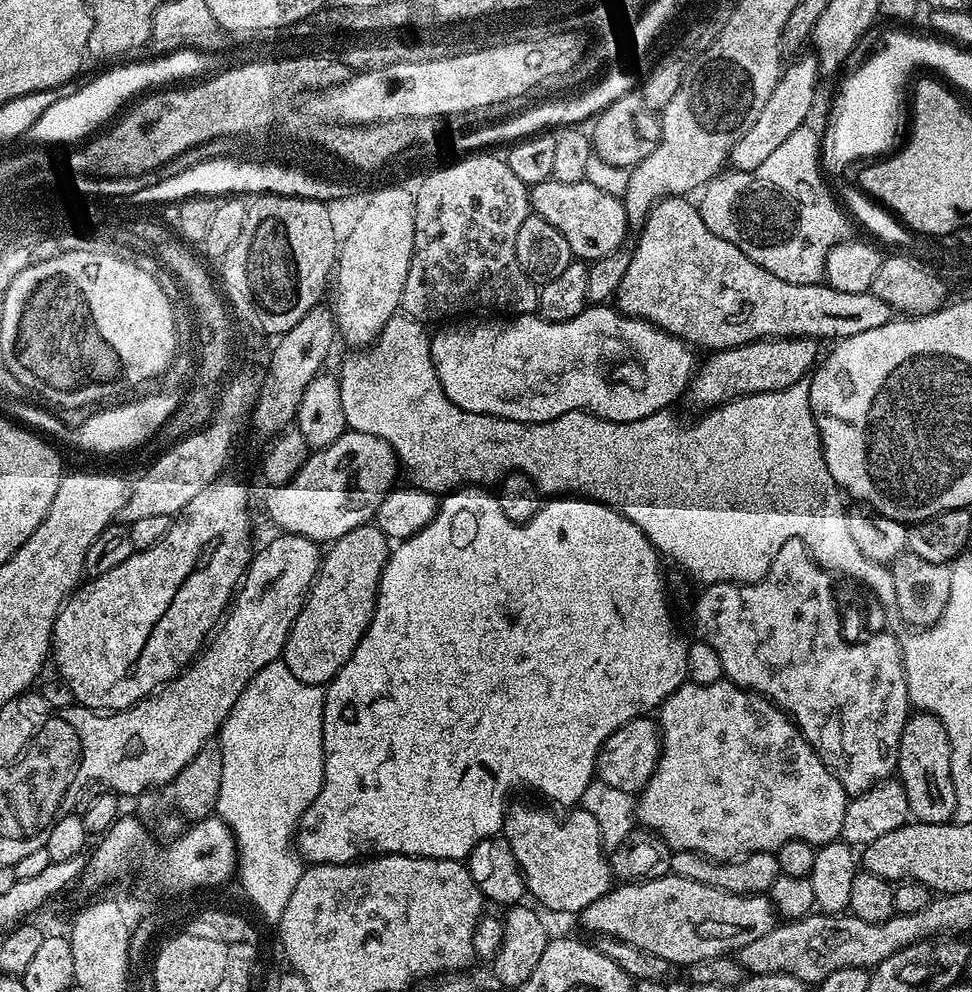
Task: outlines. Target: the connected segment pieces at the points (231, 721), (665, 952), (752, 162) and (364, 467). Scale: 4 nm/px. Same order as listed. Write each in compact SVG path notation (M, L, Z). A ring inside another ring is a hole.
M283 659L275 660L250 678L218 733L222 750L222 790L218 790L215 815L224 821L236 839L238 880L240 876L249 902L272 922L280 921L290 894L294 894L294 886L298 886L301 869L292 868L296 829L304 811L318 798L324 785L324 693L321 685L294 678Z
M671 874L653 880L617 883L606 895L598 898L598 902L590 902L590 906L579 913L578 920L595 934L630 942L630 946L638 946L638 950L666 958L666 962L673 966L687 966L694 962L713 960L716 956L739 953L746 942L754 942L754 938L770 934L770 930L778 923L776 909L767 895L730 894L726 890L706 886L702 882L690 882L690 878L678 878Z
M797 55L789 63L793 64L781 71L780 81L774 86L774 94L770 94L766 106L762 106L762 114L758 114L758 122L754 122L754 126L750 126L750 130L746 130L746 134L742 134L742 138L734 146L730 164L735 171L749 172L762 166L762 162L766 162L766 158L770 158L770 154L774 154L774 150L778 150L778 146L782 146L782 142L786 142L786 138L794 134L794 130L809 123L808 115L812 112L816 87L820 84L822 73L815 55L804 55Z
M346 430L337 440L330 442L330 446L313 451L290 482L269 487L264 508L269 518L280 527L277 529L281 533L305 536L317 542L331 542L375 517L388 492L397 487L396 471L400 472L401 468L394 450L382 438Z

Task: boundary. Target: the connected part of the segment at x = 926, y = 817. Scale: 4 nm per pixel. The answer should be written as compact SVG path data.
M913 711L902 730L896 772L906 790L908 811L919 823L946 824L956 815L956 791L952 777L952 747L946 726L934 714Z

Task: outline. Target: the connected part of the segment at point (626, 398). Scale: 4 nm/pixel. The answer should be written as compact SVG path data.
M589 306L582 310L582 314L562 322L546 320L539 314L533 314L511 318L464 318L459 322L445 323L441 328L444 329L432 336L432 361L434 370L438 374L438 382L446 394L446 398L450 398L450 402L454 402L467 412L500 416L504 420L513 420L523 424L550 422L567 412L590 412L593 416L601 416L603 420L619 424L641 420L650 414L658 414L671 409L673 407L671 404L679 396L681 399L687 393L688 384L698 371L697 353L691 344L678 339L677 336L671 336L669 332L656 328L649 320L639 320L637 316L625 316L623 312L612 306Z

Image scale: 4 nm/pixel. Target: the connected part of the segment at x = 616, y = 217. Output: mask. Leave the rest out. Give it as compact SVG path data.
M547 180L531 185L530 208L535 215L542 217L570 246L573 257L580 262L601 260L625 247L630 225L626 218L624 201L619 196L611 196L588 180L578 182L558 182Z

